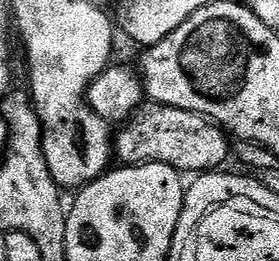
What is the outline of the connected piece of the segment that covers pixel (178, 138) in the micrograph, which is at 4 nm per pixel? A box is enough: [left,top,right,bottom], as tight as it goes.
[114,104,230,174]

